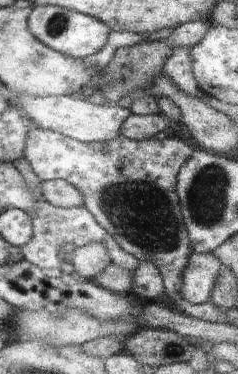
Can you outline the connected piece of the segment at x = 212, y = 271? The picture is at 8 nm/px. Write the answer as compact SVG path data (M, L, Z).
M191 251L189 262L181 272L181 284L177 294L193 305L204 306L211 296L213 284L217 282L221 264L212 252Z

